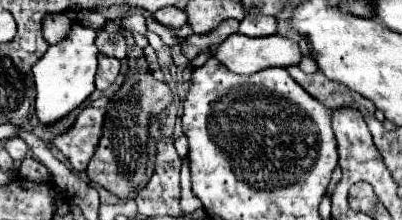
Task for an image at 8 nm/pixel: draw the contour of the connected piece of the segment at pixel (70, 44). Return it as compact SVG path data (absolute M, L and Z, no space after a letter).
M76 24L68 40L62 40L62 44L50 46L46 54L40 58L40 62L32 66L36 92L38 92L36 116L42 126L50 126L62 120L94 92L94 76L98 65L98 48L94 44L94 38L96 38L96 32L92 28Z

